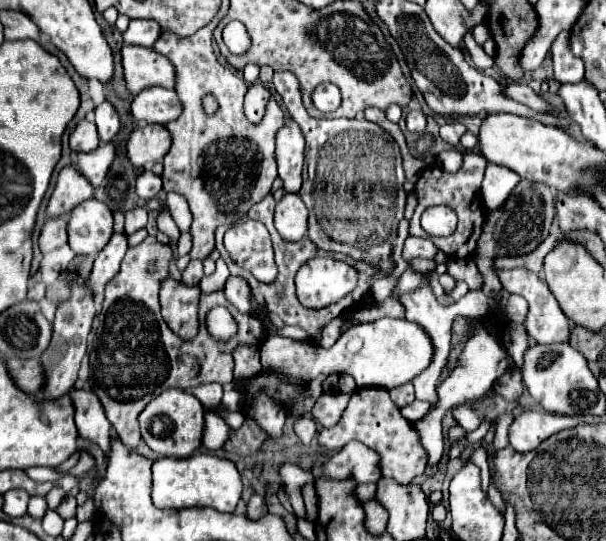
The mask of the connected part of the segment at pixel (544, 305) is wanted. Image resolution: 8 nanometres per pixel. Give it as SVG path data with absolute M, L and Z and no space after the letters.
M496 269L498 273L498 279L502 283L503 289L510 294L522 295L526 297L528 305L530 305L530 313L524 321L524 327L526 327L526 333L534 339L534 343L540 343L540 345L546 345L546 343L558 343L558 341L566 341L566 337L570 335L570 327L568 327L568 319L566 315L562 313L558 301L554 299L554 295L550 293L548 285L532 271L528 269L508 269L508 271L500 271Z

